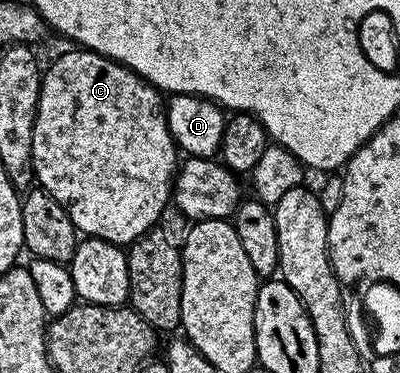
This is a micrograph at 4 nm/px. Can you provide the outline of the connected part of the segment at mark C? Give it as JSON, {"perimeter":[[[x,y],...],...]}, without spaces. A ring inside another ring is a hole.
{"perimeter":[[[72,50],[66,55],[59,56],[49,68],[46,66],[41,77],[41,92],[37,102],[37,116],[33,130],[33,173],[40,190],[55,197],[55,201],[59,201],[59,205],[63,205],[63,209],[67,209],[67,217],[71,217],[71,221],[77,226],[78,232],[82,236],[90,239],[102,239],[105,242],[118,245],[128,245],[146,235],[148,231],[154,230],[160,224],[157,222],[160,221],[165,206],[168,208],[171,203],[173,181],[179,166],[179,152],[177,144],[171,137],[171,129],[167,125],[166,104],[163,102],[162,92],[158,88],[141,78],[140,75],[130,71],[129,68],[124,67],[123,64],[94,51]]]}

